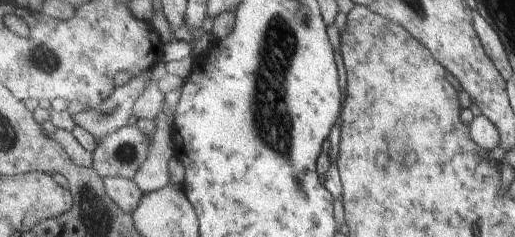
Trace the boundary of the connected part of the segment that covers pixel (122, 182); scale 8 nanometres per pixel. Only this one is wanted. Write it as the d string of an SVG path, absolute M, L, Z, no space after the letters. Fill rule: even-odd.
M111 176L105 179L106 188L113 201L127 213L134 214L145 197L145 190L132 178Z

